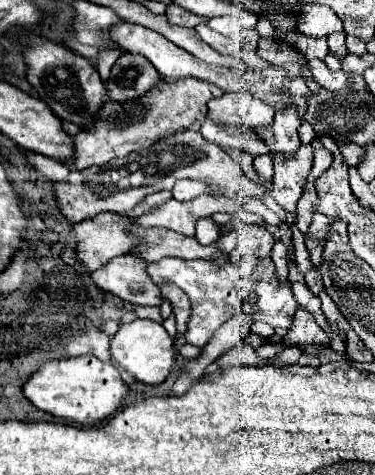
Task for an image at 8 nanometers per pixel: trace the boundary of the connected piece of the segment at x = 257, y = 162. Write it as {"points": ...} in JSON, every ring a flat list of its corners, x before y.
{"points":[[269,154,255,156,253,168,257,170,259,178,265,178,265,182,273,182,273,158]]}

